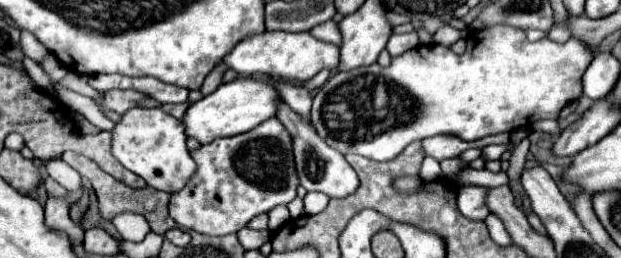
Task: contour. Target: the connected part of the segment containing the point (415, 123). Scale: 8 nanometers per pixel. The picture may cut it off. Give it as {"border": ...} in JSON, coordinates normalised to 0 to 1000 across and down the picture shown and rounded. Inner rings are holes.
{"border":[[[792,101],[786,116],[770,116],[760,124],[754,140],[754,186],[744,217],[734,217],[725,186],[709,178],[709,171],[680,171],[667,194],[657,194],[638,225],[631,225],[631,248],[615,264],[612,248],[596,248],[596,256],[580,256],[573,271],[564,279],[541,279],[506,372],[506,504],[512,512],[512,527],[538,581],[544,581],[548,597],[576,597],[596,620],[631,620],[638,612],[657,558],[663,558],[667,543],[680,543],[689,527],[702,527],[702,519],[725,519],[725,527],[738,527],[744,543],[770,543],[789,519],[808,519],[808,512],[824,512],[831,496],[841,488],[853,488],[860,465],[870,457],[899,457],[899,434],[921,388],[934,380],[937,364],[937,287],[947,264],[950,233],[957,225],[957,209],[928,147],[918,147],[911,171],[895,171],[882,147],[870,155],[870,163],[850,163],[844,116],[834,109],[821,109],[821,101]]]}

